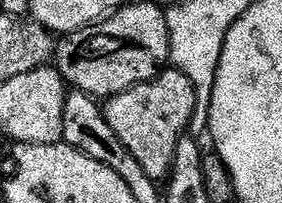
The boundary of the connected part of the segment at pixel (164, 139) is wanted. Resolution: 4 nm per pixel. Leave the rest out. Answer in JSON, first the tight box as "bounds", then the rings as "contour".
{"bounds":[101,69,195,185],"contour":[[[163,69],[148,83],[138,83],[112,95],[102,104],[101,110],[109,129],[117,133],[121,145],[125,145],[133,161],[137,161],[137,165],[145,169],[145,177],[159,185],[171,173],[173,153],[180,139],[184,138],[185,132],[190,128],[195,108],[193,81],[189,81],[185,73]]]}

